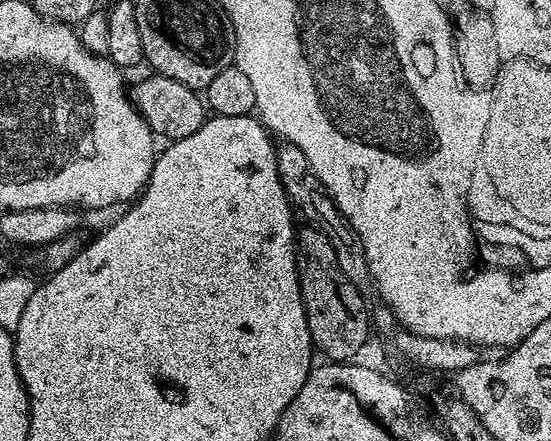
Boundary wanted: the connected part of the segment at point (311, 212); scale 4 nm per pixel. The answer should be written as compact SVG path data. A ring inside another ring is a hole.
M280 143L276 145L276 162L282 187L286 191L288 200L298 210L299 216L301 213L308 220L305 222L311 228L326 235L326 239L330 239L330 247L334 247L334 255L338 255L338 267L342 267L342 275L346 275L346 279L350 279L350 283L354 283L354 287L361 293L371 294L374 286L372 277L368 273L368 260L366 251L362 247L362 239L358 235L358 231L354 231L354 227L342 215L340 208L332 202L332 197L326 191L322 179L318 179L318 175L314 175L314 171L310 167L310 159L306 159L306 155L302 155L302 151L298 151L298 147Z

